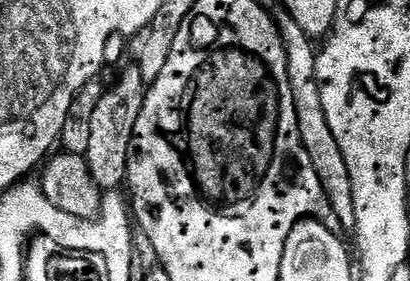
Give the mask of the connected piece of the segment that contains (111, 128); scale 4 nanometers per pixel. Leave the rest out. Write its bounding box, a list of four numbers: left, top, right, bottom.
[86,66,146,192]

